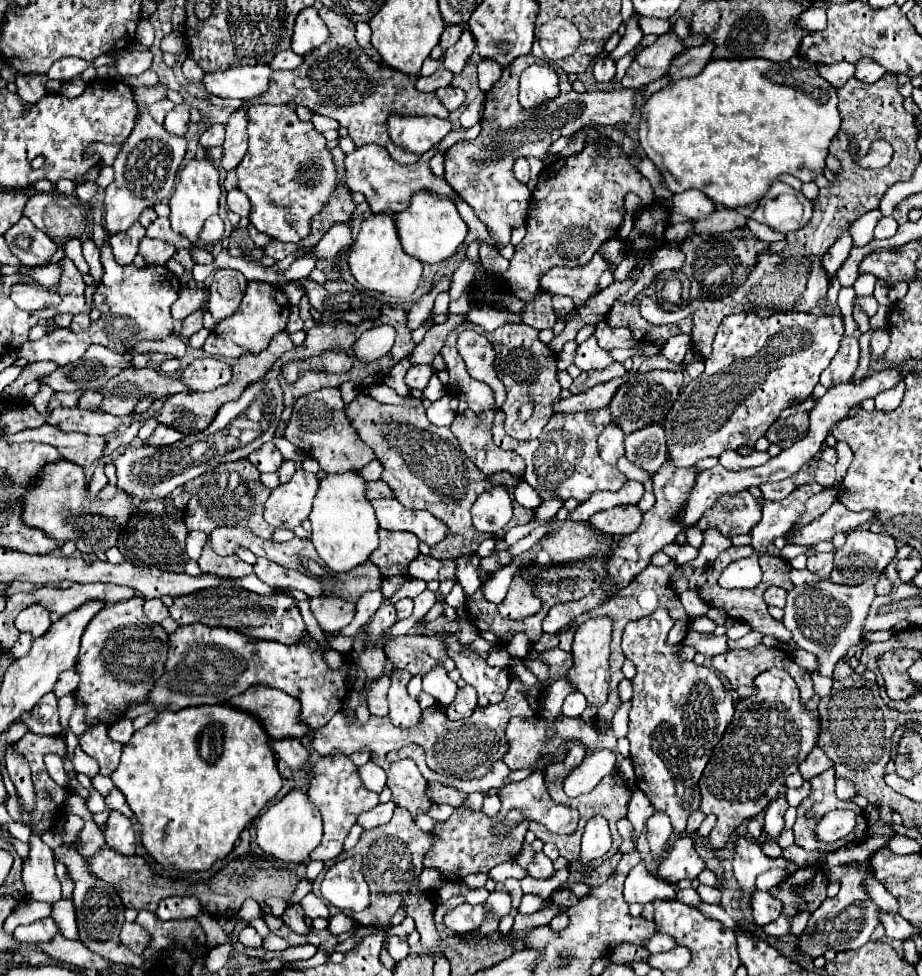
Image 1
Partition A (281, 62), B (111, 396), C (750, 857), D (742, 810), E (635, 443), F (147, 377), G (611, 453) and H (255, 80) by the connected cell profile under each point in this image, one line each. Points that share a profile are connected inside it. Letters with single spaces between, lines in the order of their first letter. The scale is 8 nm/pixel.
A
B F
C
D
E
G
H

